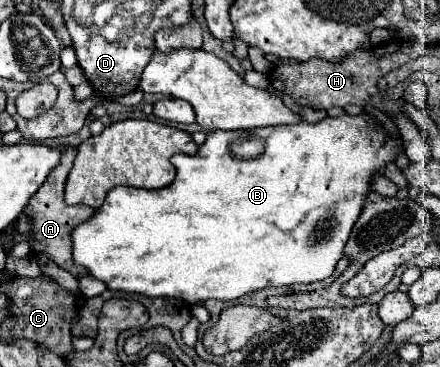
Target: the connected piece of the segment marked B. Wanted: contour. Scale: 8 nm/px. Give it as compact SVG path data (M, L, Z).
M361 113L361 115L339 115L339 117L325 117L317 123L295 123L295 125L275 125L275 127L257 127L257 129L239 129L239 131L215 131L209 133L205 143L199 147L197 155L183 155L178 153L171 158L176 168L175 181L163 189L147 191L147 189L133 189L133 187L115 187L97 215L91 221L75 227L73 231L73 259L75 263L89 269L89 275L103 281L109 289L121 289L129 293L141 293L147 297L175 297L187 303L199 303L207 299L221 299L233 301L245 293L263 287L279 287L279 285L295 285L295 283L313 283L327 279L337 261L343 255L343 247L349 239L349 233L365 205L365 199L371 191L371 183L377 175L383 175L385 165L395 161L395 157L403 153L403 143L395 135L389 135L383 125L375 121L375 117Z

